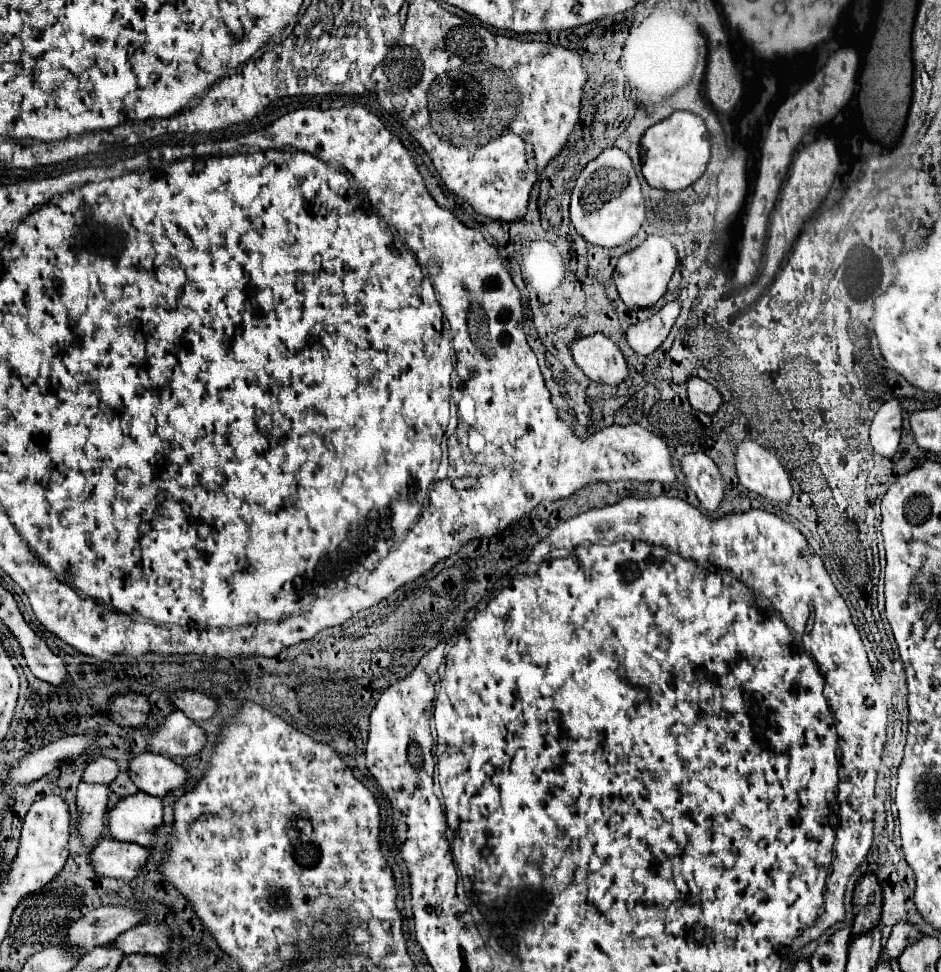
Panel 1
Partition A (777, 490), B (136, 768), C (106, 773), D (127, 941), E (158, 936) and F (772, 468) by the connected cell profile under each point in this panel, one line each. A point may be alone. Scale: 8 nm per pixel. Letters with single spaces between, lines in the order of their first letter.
A F
B
C
D E

